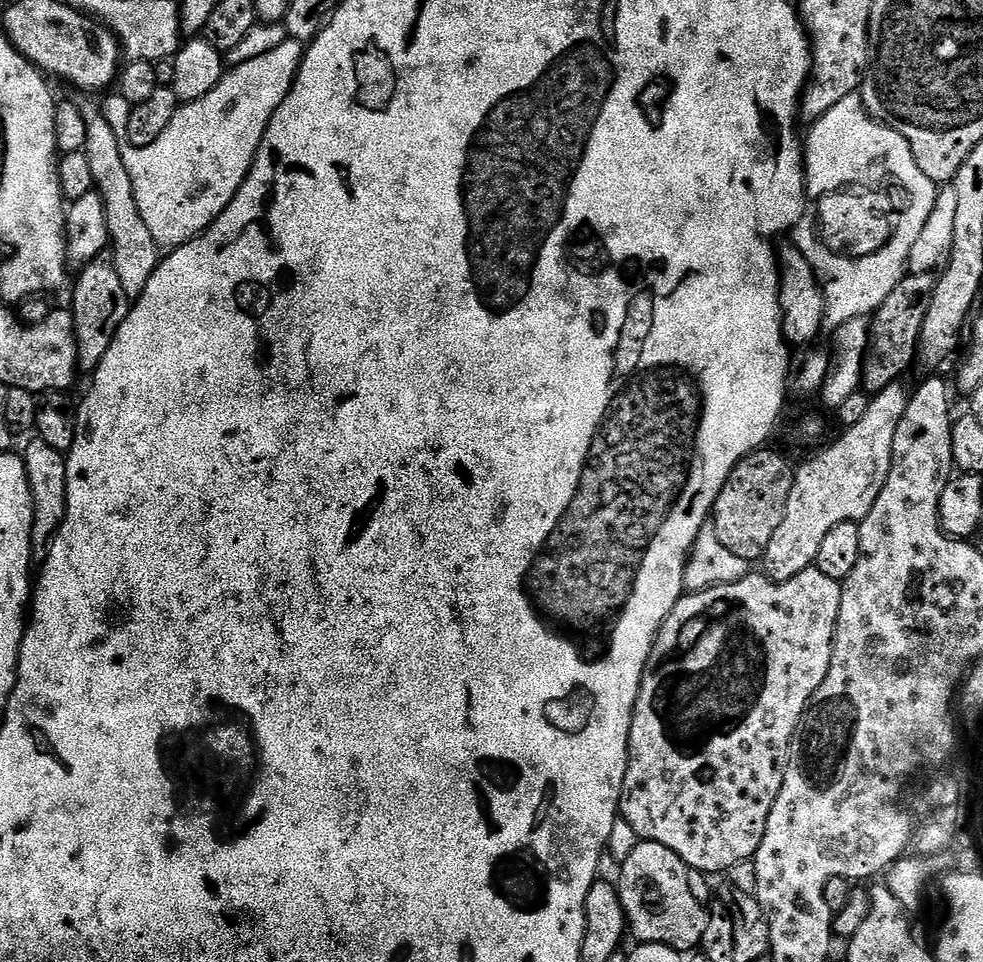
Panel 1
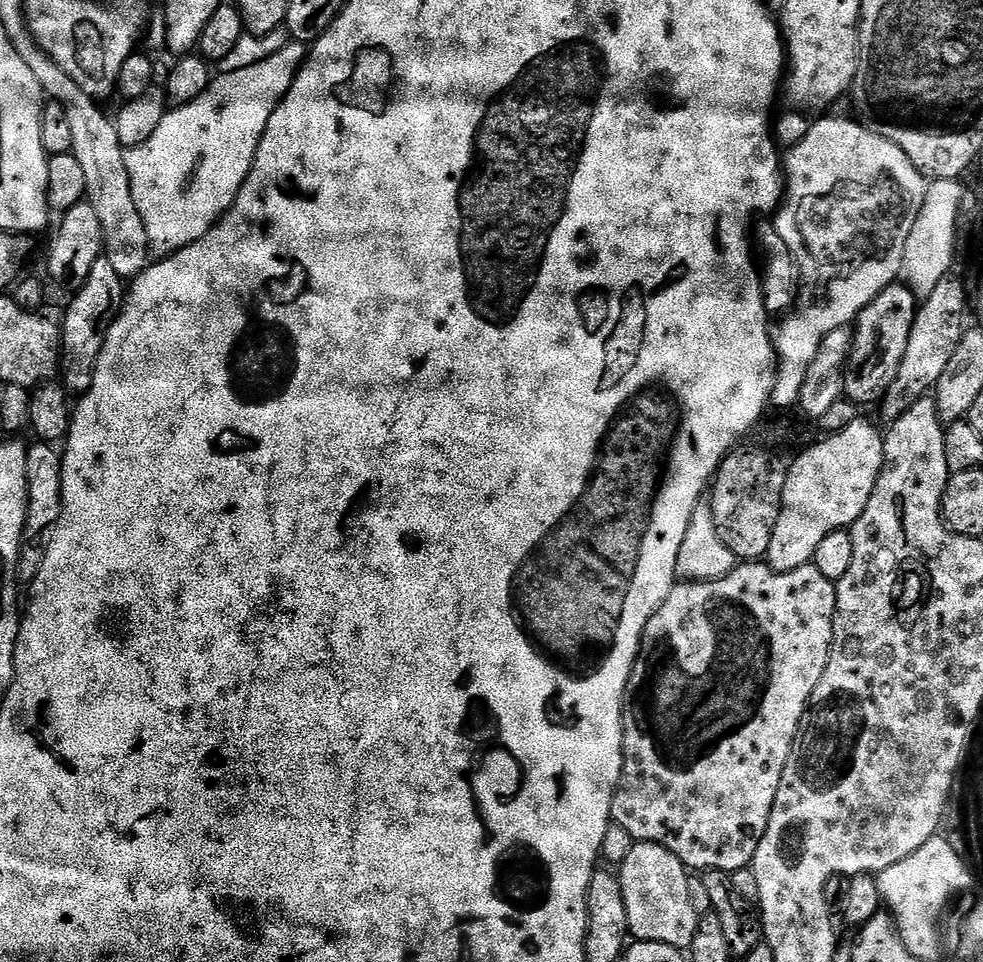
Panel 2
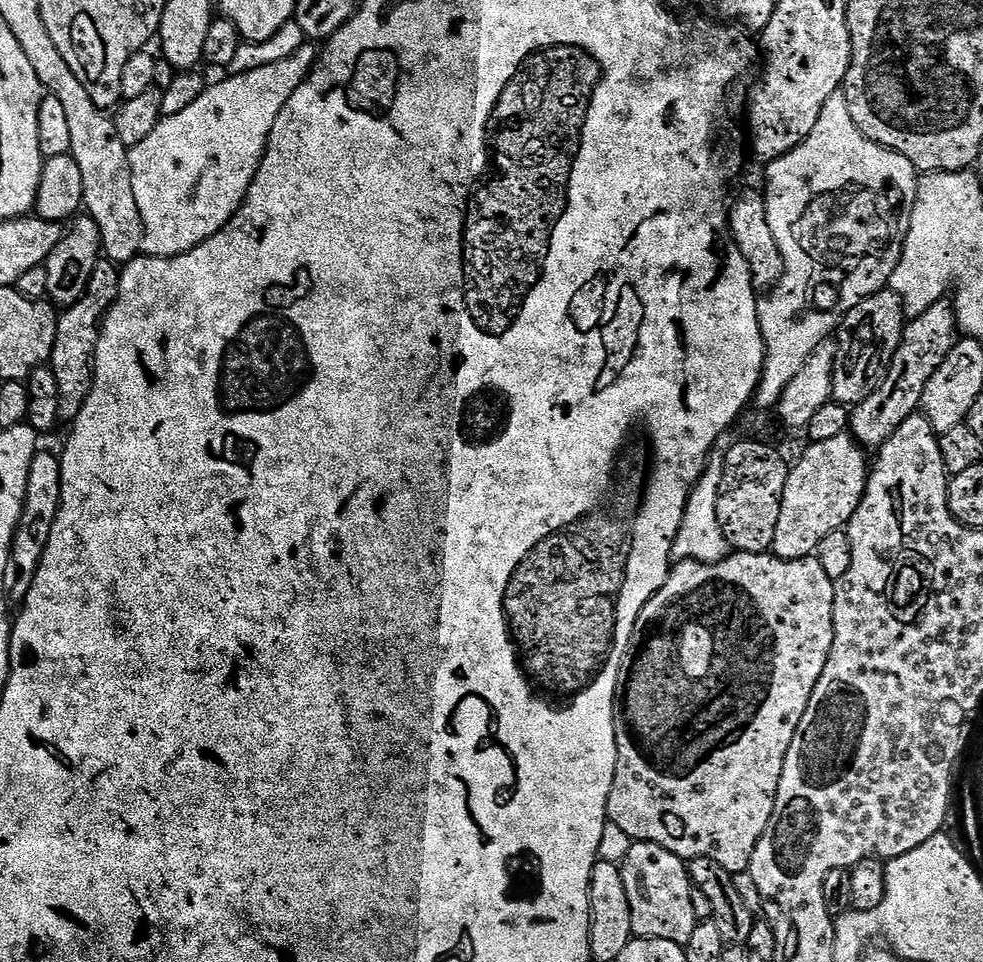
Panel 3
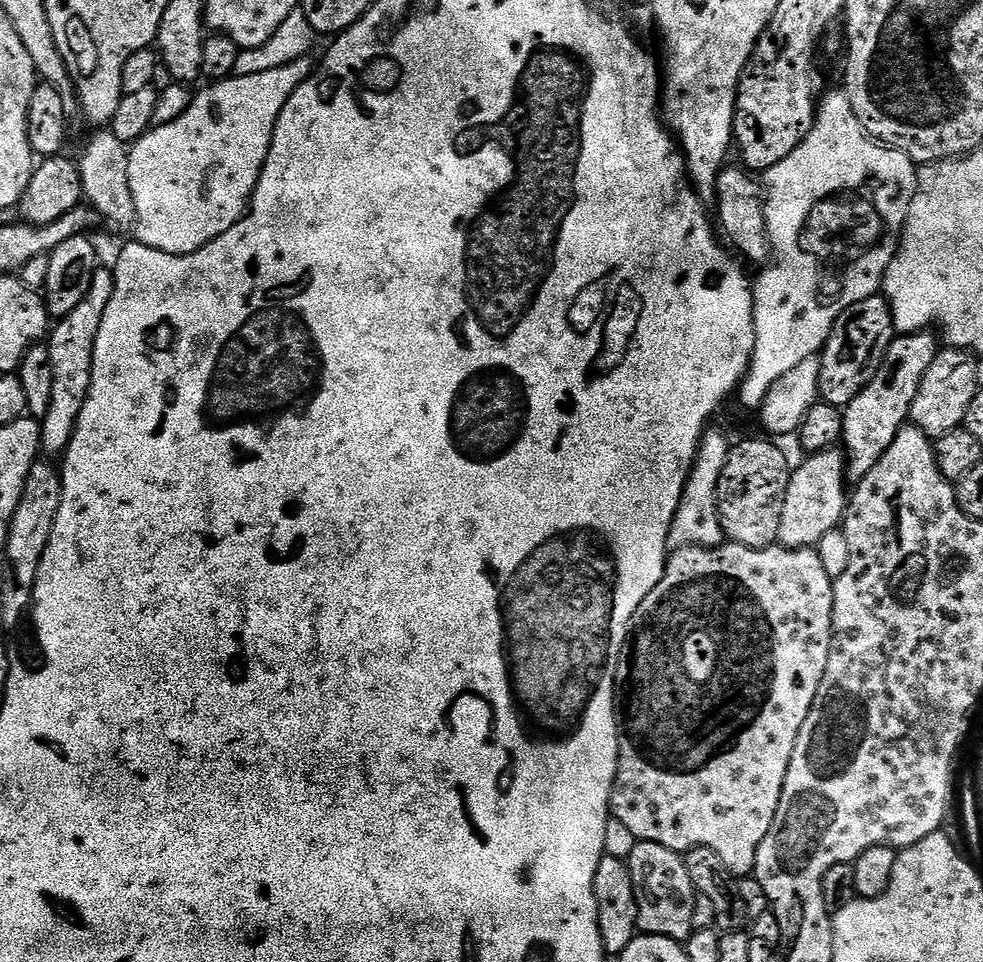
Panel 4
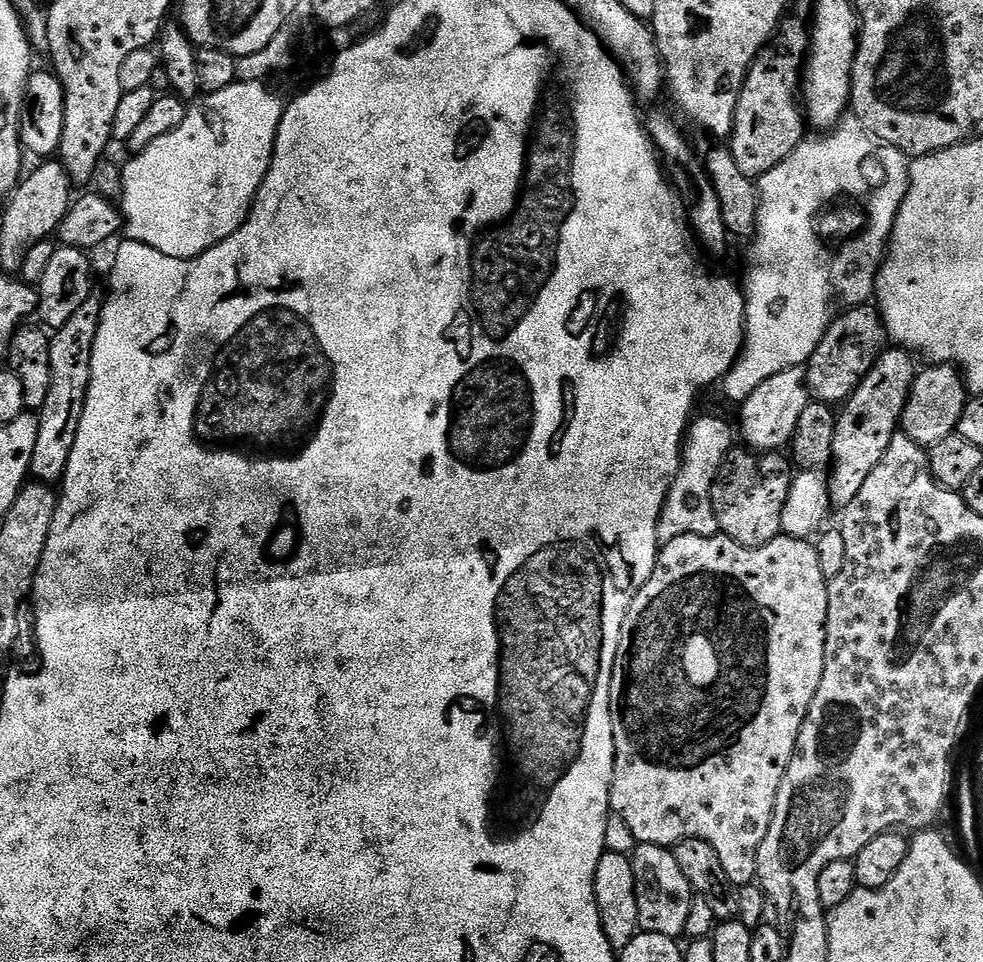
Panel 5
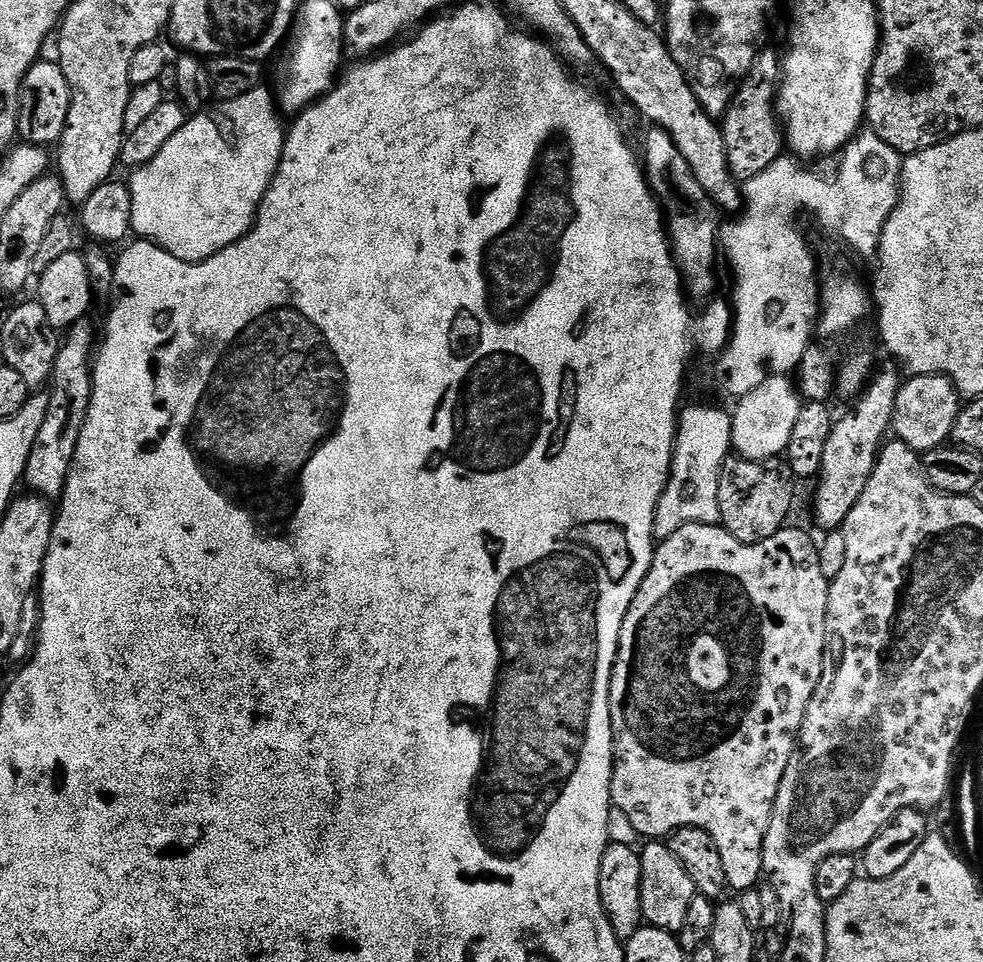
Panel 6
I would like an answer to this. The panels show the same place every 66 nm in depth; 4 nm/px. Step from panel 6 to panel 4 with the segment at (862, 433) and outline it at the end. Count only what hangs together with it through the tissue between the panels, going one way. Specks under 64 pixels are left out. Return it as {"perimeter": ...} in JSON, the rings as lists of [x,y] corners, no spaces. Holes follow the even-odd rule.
{"perimeter":[[[928,330],[897,335],[890,342],[890,350],[886,350],[884,365],[878,374],[843,409],[844,438],[843,451],[846,453],[846,476],[849,481],[859,482],[874,466],[878,466],[878,458],[890,450],[890,442],[898,438],[898,434],[909,423],[914,406],[914,394],[918,394],[918,386],[922,386],[922,377],[930,370],[930,362],[934,362],[938,345]]]}

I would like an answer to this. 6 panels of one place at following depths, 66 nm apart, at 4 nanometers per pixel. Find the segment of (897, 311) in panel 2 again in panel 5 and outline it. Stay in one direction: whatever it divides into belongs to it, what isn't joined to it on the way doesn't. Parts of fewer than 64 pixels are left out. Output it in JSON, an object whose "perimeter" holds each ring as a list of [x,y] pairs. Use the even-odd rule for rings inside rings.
{"perimeter":[[[866,303],[841,311],[808,359],[806,375],[809,397],[817,404],[843,405],[854,394],[862,378],[866,378],[868,371],[875,366],[887,340],[888,332],[884,328],[879,307]]]}

